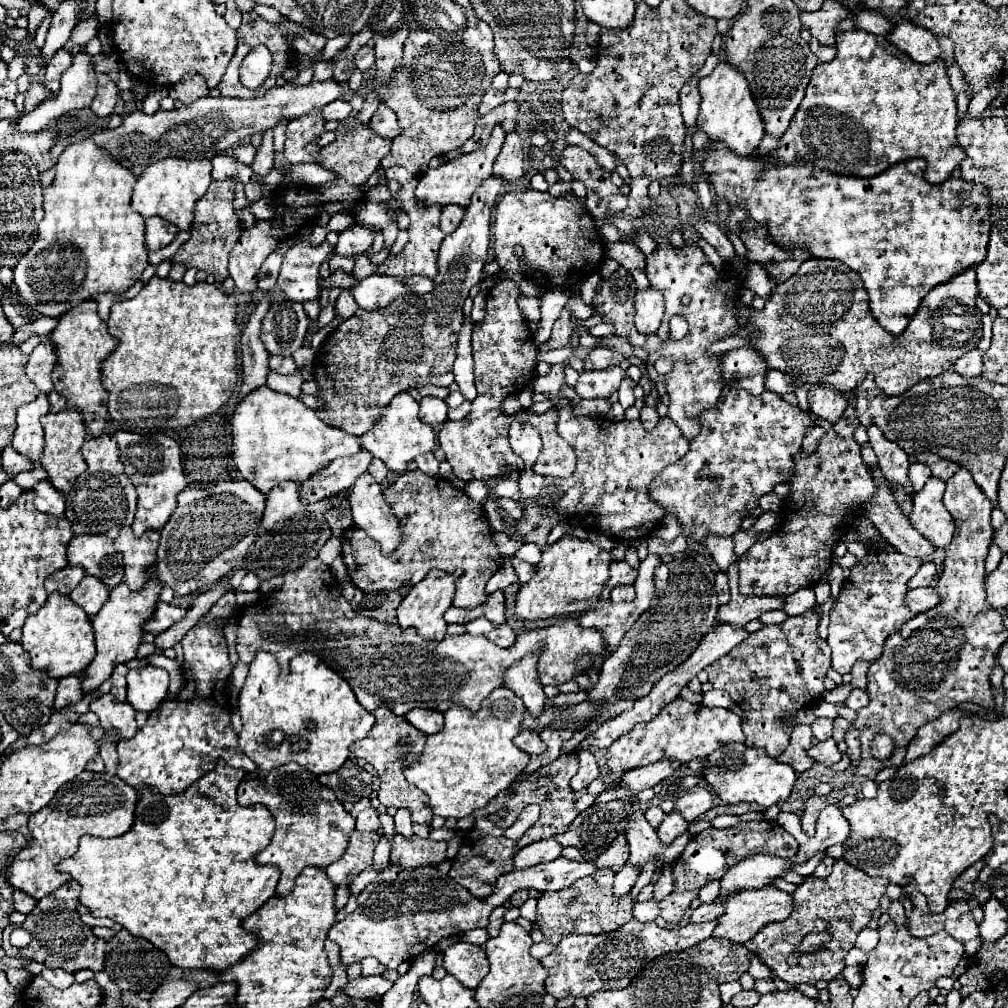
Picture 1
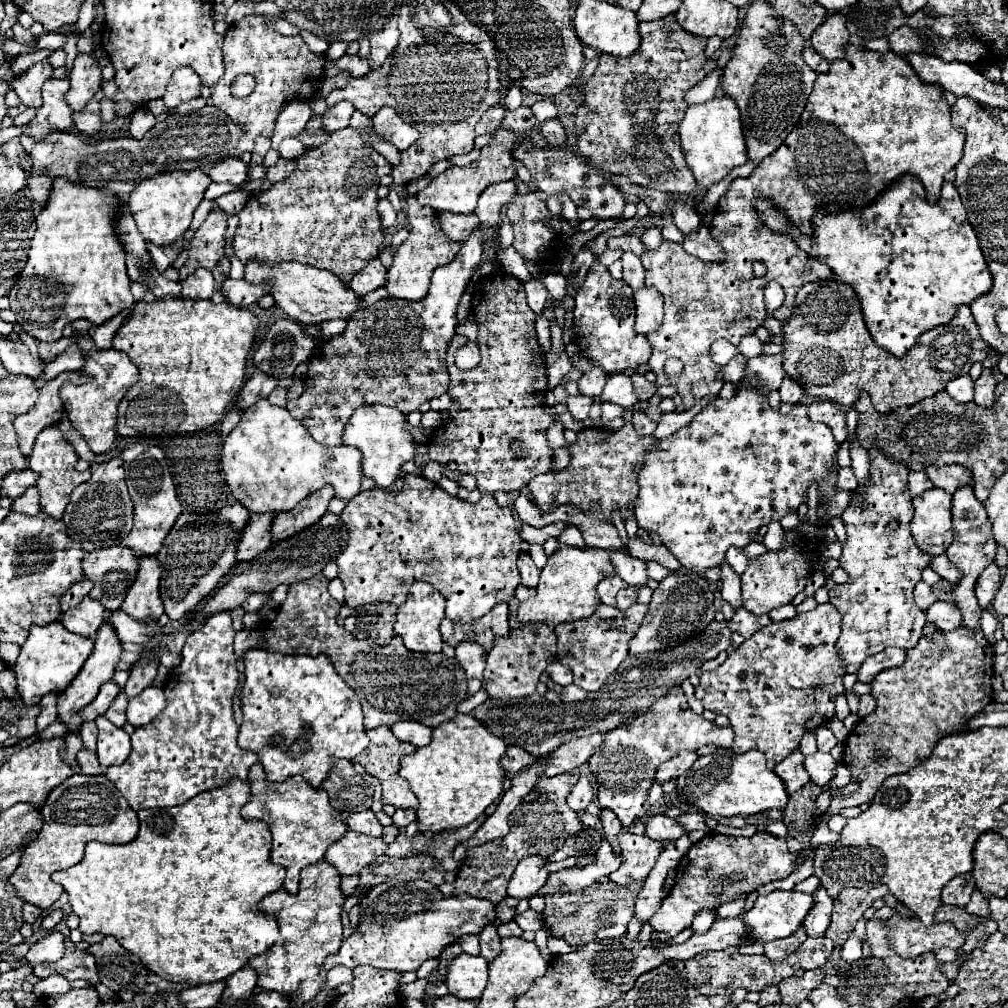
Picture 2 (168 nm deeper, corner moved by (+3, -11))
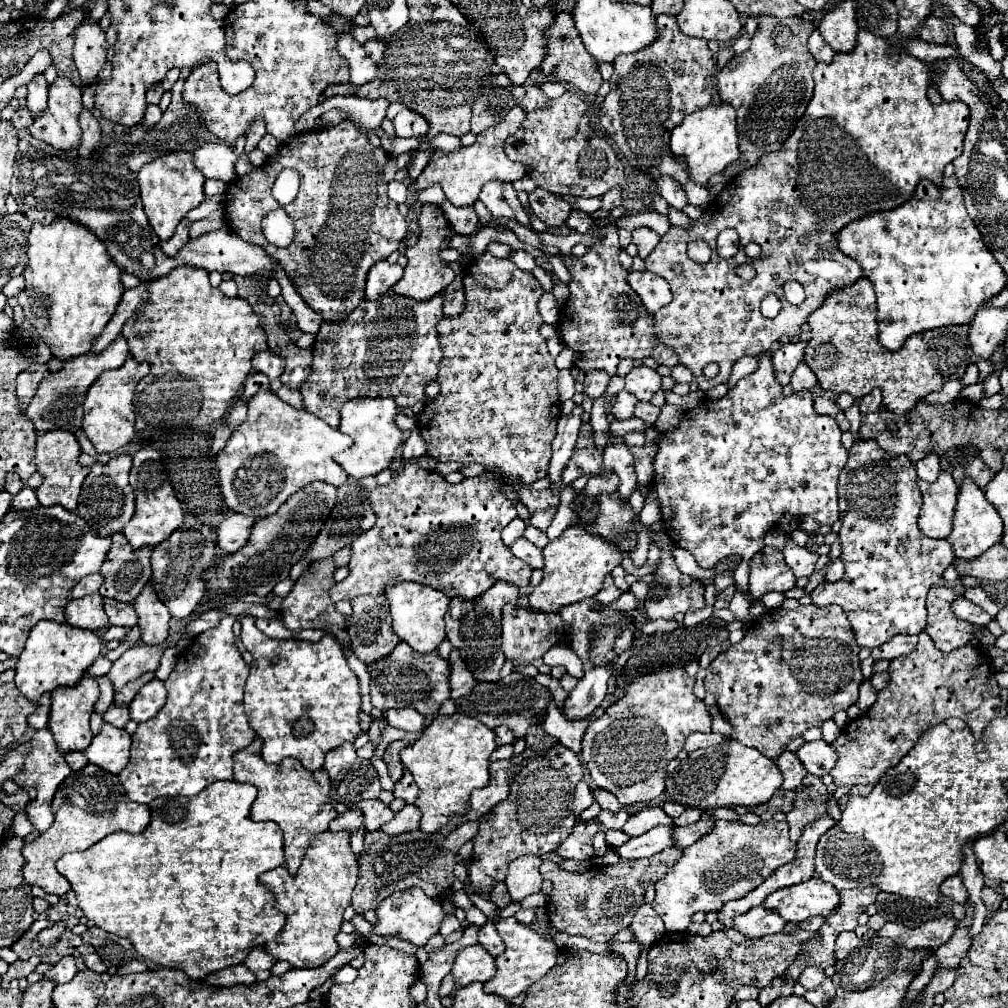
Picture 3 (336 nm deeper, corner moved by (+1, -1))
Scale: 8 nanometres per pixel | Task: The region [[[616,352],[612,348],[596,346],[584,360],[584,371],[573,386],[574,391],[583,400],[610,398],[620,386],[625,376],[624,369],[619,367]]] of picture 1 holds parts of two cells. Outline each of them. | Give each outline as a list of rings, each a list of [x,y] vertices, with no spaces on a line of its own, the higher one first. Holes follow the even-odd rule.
[[[596,346],[591,352],[589,352],[588,357],[584,360],[584,369],[585,370],[601,370],[607,369],[610,366],[613,366],[616,363],[617,359],[615,350],[605,346]]]
[[[618,362],[607,369],[584,370],[580,373],[573,389],[583,400],[610,398],[619,388],[624,376],[625,371],[619,367]]]

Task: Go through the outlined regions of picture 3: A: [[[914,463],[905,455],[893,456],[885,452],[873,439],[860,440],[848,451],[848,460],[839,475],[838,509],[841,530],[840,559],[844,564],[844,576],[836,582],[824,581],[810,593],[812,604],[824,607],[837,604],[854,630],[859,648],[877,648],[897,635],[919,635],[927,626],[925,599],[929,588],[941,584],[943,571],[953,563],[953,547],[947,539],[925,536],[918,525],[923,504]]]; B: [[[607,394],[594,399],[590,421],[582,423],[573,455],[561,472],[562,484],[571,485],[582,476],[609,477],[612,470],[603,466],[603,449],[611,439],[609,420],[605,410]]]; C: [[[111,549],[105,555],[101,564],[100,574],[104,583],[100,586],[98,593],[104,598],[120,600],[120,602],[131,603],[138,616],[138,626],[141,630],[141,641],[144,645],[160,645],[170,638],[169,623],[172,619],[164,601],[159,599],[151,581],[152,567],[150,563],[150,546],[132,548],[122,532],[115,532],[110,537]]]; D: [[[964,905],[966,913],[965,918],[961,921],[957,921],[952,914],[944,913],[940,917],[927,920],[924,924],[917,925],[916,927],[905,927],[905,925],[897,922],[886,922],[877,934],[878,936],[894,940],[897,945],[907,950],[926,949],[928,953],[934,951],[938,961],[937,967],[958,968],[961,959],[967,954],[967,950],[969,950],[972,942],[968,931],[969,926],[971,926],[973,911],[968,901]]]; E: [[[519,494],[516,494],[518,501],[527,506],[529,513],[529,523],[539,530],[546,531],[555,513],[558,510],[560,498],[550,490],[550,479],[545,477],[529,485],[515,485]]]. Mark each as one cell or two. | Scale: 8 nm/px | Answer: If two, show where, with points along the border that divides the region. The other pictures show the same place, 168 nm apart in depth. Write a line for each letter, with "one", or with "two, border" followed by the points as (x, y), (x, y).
A: one
B: two, border (590, 420), (595, 444), (602, 450)
C: two, border (150, 579), (139, 590), (131, 603)
D: two, border (958, 921), (949, 939), (934, 951)
E: two, border (557, 507), (549, 506), (546, 509), (536, 510), (531, 513)

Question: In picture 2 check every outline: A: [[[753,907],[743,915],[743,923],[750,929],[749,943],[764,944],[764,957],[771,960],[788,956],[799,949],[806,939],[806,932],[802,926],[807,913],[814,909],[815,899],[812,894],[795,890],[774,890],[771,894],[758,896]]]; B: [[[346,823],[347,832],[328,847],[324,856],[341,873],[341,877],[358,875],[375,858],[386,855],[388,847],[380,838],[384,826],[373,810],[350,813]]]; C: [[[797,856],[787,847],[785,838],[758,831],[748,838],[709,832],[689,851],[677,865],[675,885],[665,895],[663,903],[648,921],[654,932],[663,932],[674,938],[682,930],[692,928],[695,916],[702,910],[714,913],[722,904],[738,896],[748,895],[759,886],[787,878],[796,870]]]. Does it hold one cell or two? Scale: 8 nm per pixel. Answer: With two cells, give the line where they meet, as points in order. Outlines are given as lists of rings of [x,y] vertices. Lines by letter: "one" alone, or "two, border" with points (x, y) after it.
A: two, border (801, 924), (793, 933), (786, 937), (771, 939), (764, 944)
B: two, border (348, 829), (355, 829), (368, 835), (379, 837)
C: one

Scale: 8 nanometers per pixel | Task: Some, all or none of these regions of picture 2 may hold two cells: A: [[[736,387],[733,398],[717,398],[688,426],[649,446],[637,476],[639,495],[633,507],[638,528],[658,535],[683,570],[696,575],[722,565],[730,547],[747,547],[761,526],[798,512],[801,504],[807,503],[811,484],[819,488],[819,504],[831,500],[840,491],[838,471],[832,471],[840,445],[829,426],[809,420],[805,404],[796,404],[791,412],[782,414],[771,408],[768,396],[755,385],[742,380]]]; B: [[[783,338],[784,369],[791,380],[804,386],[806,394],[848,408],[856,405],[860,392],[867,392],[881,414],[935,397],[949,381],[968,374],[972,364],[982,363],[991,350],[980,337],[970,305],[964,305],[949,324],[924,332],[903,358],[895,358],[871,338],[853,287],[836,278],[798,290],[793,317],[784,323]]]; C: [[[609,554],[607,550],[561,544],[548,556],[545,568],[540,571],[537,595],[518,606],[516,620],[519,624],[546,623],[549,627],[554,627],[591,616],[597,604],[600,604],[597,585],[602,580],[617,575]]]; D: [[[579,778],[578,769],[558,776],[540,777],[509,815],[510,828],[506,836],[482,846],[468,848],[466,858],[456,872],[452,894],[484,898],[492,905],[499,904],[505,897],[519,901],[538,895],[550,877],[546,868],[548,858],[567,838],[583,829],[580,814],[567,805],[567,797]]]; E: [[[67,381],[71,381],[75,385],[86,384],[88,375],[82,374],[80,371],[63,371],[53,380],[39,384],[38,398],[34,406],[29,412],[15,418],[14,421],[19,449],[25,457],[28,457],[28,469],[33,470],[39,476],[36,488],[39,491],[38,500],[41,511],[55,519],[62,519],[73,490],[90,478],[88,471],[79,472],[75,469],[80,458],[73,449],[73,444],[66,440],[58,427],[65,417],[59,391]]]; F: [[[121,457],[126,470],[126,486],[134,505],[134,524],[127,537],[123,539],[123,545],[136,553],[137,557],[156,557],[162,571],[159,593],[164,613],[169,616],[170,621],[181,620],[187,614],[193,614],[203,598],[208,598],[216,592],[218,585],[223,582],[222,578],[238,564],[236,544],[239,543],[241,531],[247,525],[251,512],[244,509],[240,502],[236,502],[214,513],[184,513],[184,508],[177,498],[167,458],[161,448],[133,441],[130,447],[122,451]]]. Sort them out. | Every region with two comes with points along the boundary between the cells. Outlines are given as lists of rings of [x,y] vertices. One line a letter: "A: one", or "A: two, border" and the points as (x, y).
A: one
B: one
C: one
D: two, border (545, 861), (538, 855), (527, 855), (514, 868), (508, 880), (505, 890), (508, 896)
E: two, border (57, 427), (47, 426), (35, 438), (28, 457)
F: two, border (183, 513), (174, 521), (169, 532), (164, 537), (161, 548), (156, 556)

